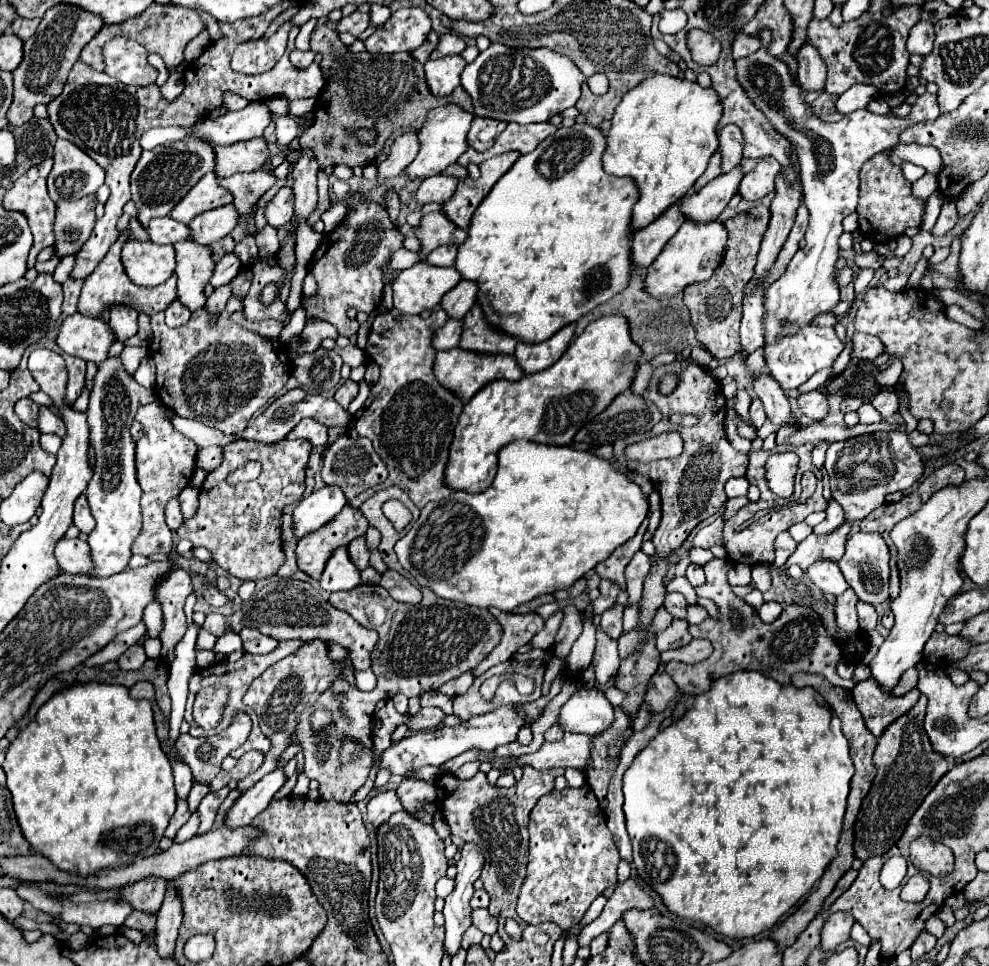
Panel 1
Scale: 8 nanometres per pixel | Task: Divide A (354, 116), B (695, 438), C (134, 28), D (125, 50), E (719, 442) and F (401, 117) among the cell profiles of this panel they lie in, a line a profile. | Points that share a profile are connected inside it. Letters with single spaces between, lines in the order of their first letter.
A F
B E
C
D

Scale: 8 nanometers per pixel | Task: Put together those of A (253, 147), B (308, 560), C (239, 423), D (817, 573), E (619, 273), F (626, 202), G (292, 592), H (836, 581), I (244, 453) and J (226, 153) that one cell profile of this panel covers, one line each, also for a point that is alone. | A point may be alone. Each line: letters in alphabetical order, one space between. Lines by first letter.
A J
B
C
D H
E F
G
I

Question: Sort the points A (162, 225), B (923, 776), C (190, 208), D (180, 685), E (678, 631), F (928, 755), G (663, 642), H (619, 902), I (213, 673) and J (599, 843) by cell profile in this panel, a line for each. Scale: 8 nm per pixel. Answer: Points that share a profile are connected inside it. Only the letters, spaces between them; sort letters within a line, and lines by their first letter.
A
B F
C
D
E G
H
I
J

